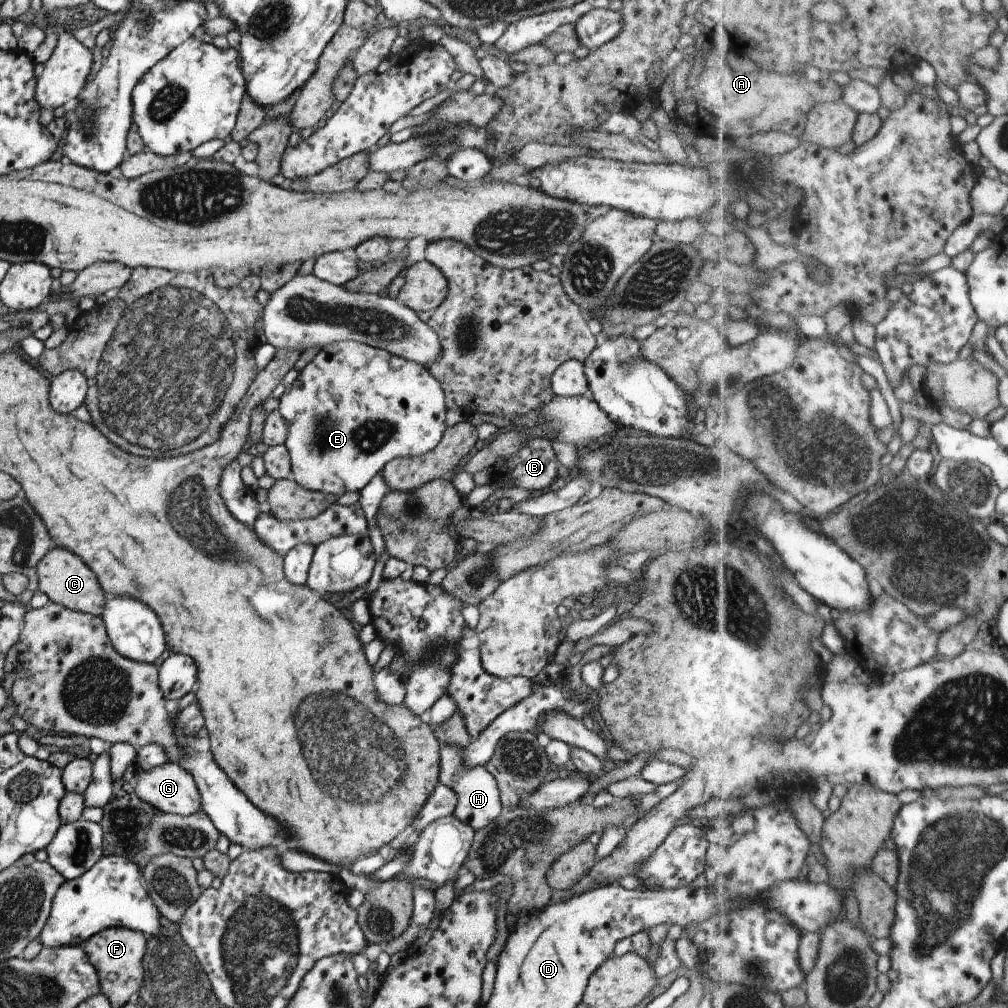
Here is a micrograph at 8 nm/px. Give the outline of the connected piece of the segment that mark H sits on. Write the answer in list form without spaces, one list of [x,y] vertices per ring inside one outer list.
[[[444,745],[441,747],[439,758],[439,782],[453,789],[457,796],[456,808],[453,815],[469,824],[475,831],[484,828],[490,821],[497,819],[503,811],[499,797],[499,788],[495,778],[484,765],[466,768],[462,762],[465,747],[460,745]]]

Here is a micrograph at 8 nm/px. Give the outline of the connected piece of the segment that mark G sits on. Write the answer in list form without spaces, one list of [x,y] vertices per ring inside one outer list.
[[[166,761],[160,767],[151,768],[149,771],[138,770],[131,787],[143,801],[151,804],[158,812],[188,816],[202,811],[201,796],[194,777],[178,763]]]

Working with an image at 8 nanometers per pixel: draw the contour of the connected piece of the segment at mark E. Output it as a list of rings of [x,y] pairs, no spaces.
[[[356,341],[322,347],[314,360],[286,386],[278,410],[287,422],[284,445],[291,458],[290,478],[306,490],[338,497],[345,492],[360,492],[392,459],[429,453],[447,429],[445,392],[428,368]]]

